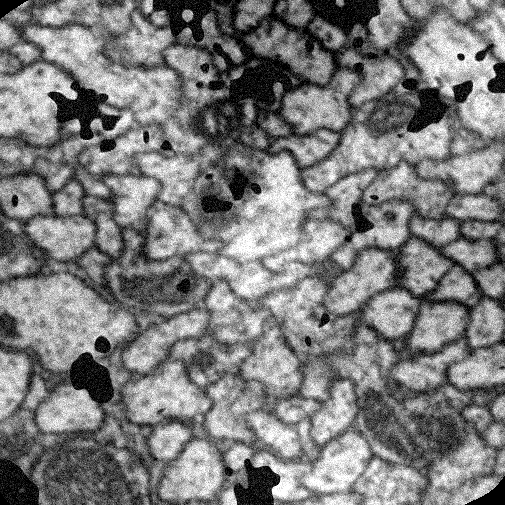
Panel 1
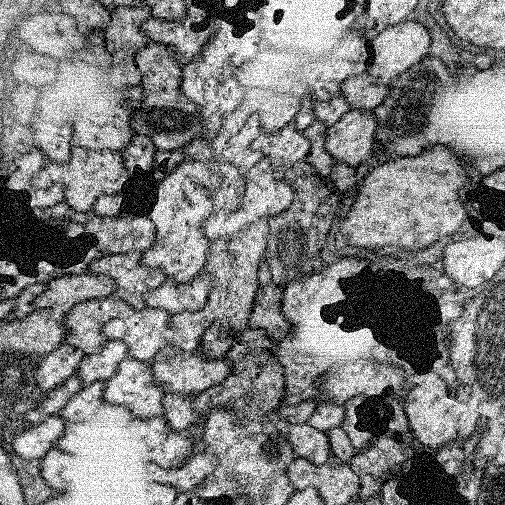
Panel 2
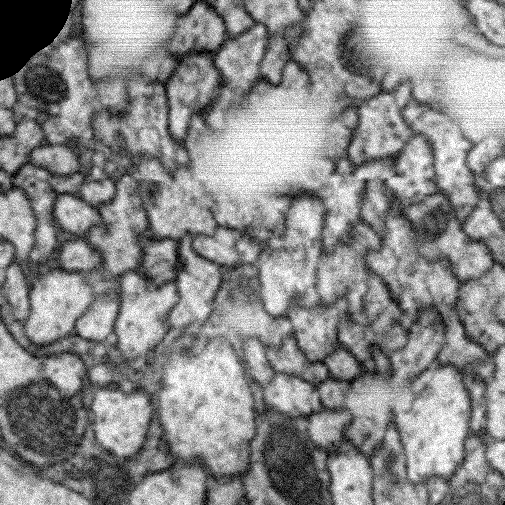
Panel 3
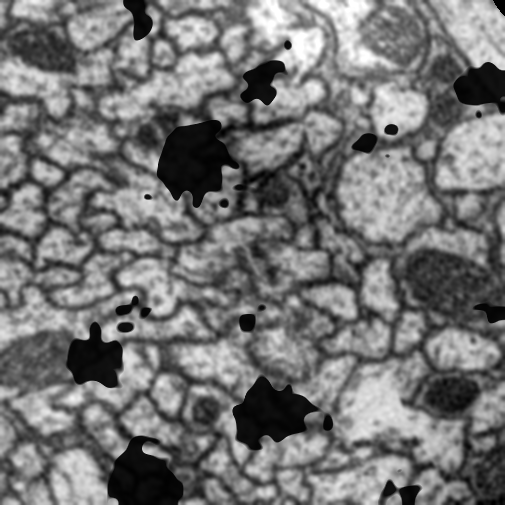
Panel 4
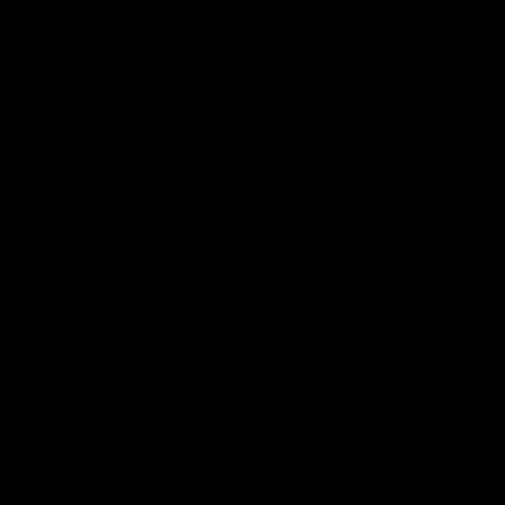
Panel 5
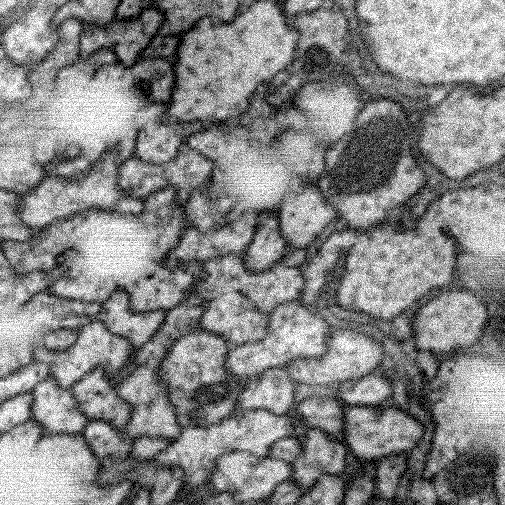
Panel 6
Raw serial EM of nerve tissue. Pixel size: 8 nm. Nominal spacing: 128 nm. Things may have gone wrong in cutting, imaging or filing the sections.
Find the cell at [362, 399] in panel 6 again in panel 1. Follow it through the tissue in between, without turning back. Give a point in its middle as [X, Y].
[165, 443]

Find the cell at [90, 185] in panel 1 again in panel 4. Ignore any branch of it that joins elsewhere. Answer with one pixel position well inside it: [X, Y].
[341, 301]

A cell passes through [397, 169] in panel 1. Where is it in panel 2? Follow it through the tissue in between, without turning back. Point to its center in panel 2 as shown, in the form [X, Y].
[85, 325]

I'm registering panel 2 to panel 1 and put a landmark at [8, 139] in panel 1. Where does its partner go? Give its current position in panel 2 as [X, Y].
[360, 23]

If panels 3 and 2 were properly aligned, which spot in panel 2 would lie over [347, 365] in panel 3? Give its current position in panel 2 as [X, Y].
[285, 123]

